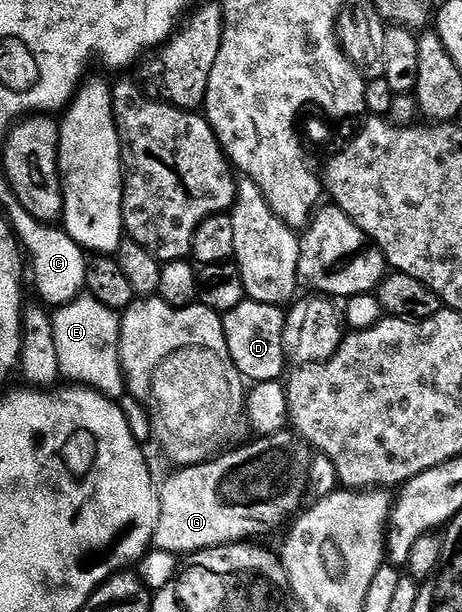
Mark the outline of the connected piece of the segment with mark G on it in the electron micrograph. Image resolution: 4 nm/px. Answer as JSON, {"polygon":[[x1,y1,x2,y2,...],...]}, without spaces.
{"polygon":[[235,453,221,457,217,463,200,463,197,467,184,467,176,471,164,484,159,484,160,512,158,525,152,538,158,550,203,552,207,548,227,545,234,541,234,523,230,523,230,507,222,505,218,493,230,481,230,477,246,473,245,454,240,458]]}

